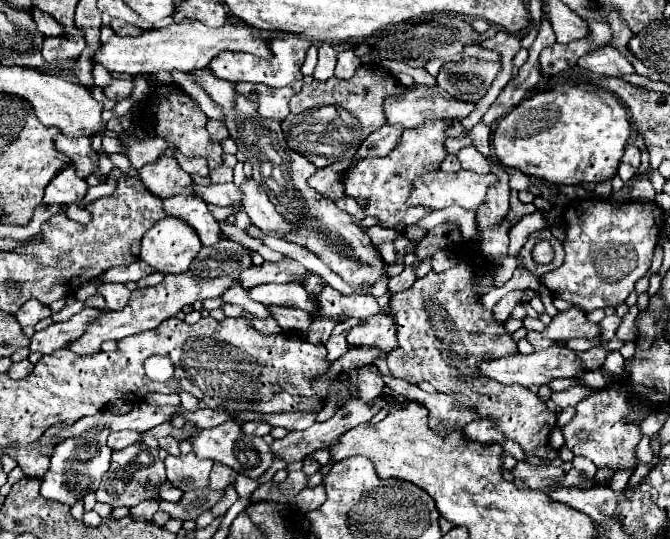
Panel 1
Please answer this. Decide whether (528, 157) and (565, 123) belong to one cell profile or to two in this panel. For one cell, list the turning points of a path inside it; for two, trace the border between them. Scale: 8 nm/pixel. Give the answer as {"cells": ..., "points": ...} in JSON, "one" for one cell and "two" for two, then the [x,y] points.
{"cells":"one","points":[[546,141]]}

